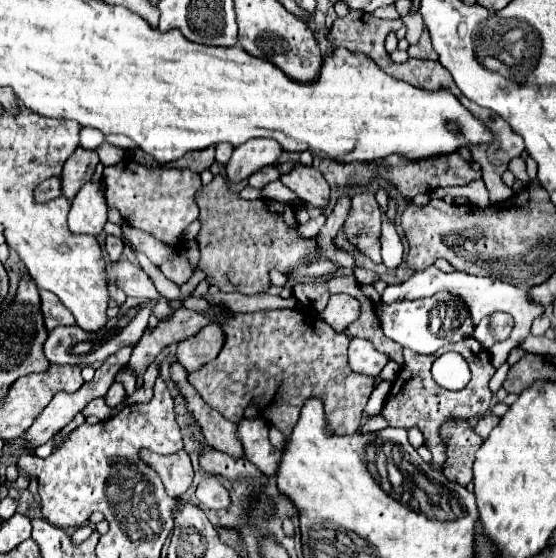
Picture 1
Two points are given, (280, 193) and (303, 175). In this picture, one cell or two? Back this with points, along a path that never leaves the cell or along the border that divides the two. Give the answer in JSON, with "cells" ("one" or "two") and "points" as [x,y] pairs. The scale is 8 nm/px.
{"cells":"two","points":[[280,179],[280,182],[282,182],[284,186],[290,188],[290,190],[296,193],[296,196],[298,196],[298,198],[304,200],[304,205]]}

